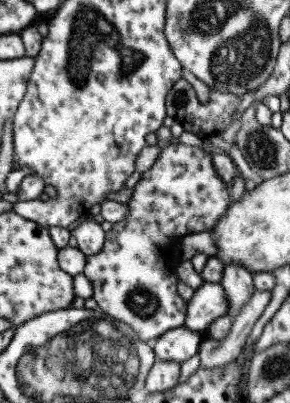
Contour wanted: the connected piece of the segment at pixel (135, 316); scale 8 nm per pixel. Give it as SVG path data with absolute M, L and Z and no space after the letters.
M180 143L161 149L132 192L126 203L127 216L104 232L99 252L85 256L82 273L91 282L90 297L104 314L131 326L140 342L151 343L185 321L186 302L176 290L173 243L185 235L212 229L230 199L225 182L213 169L211 154Z

